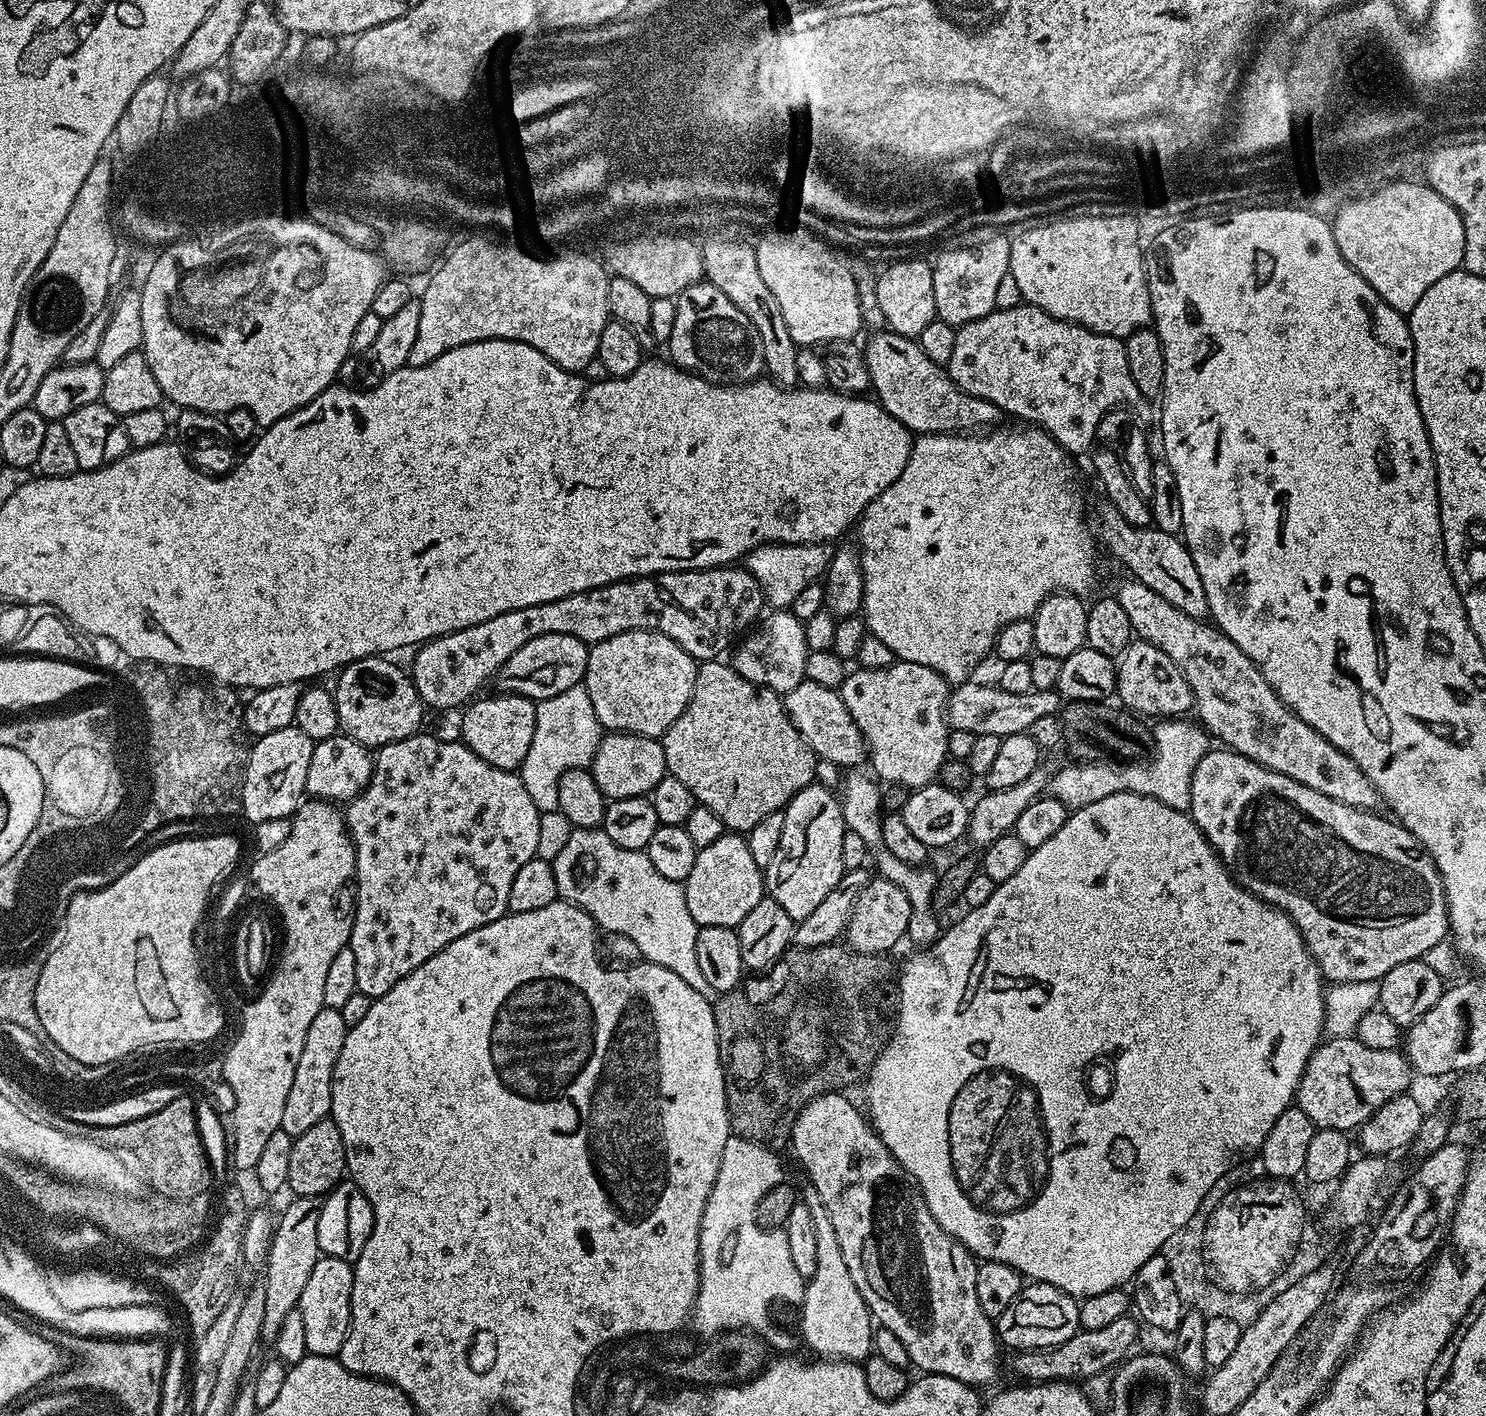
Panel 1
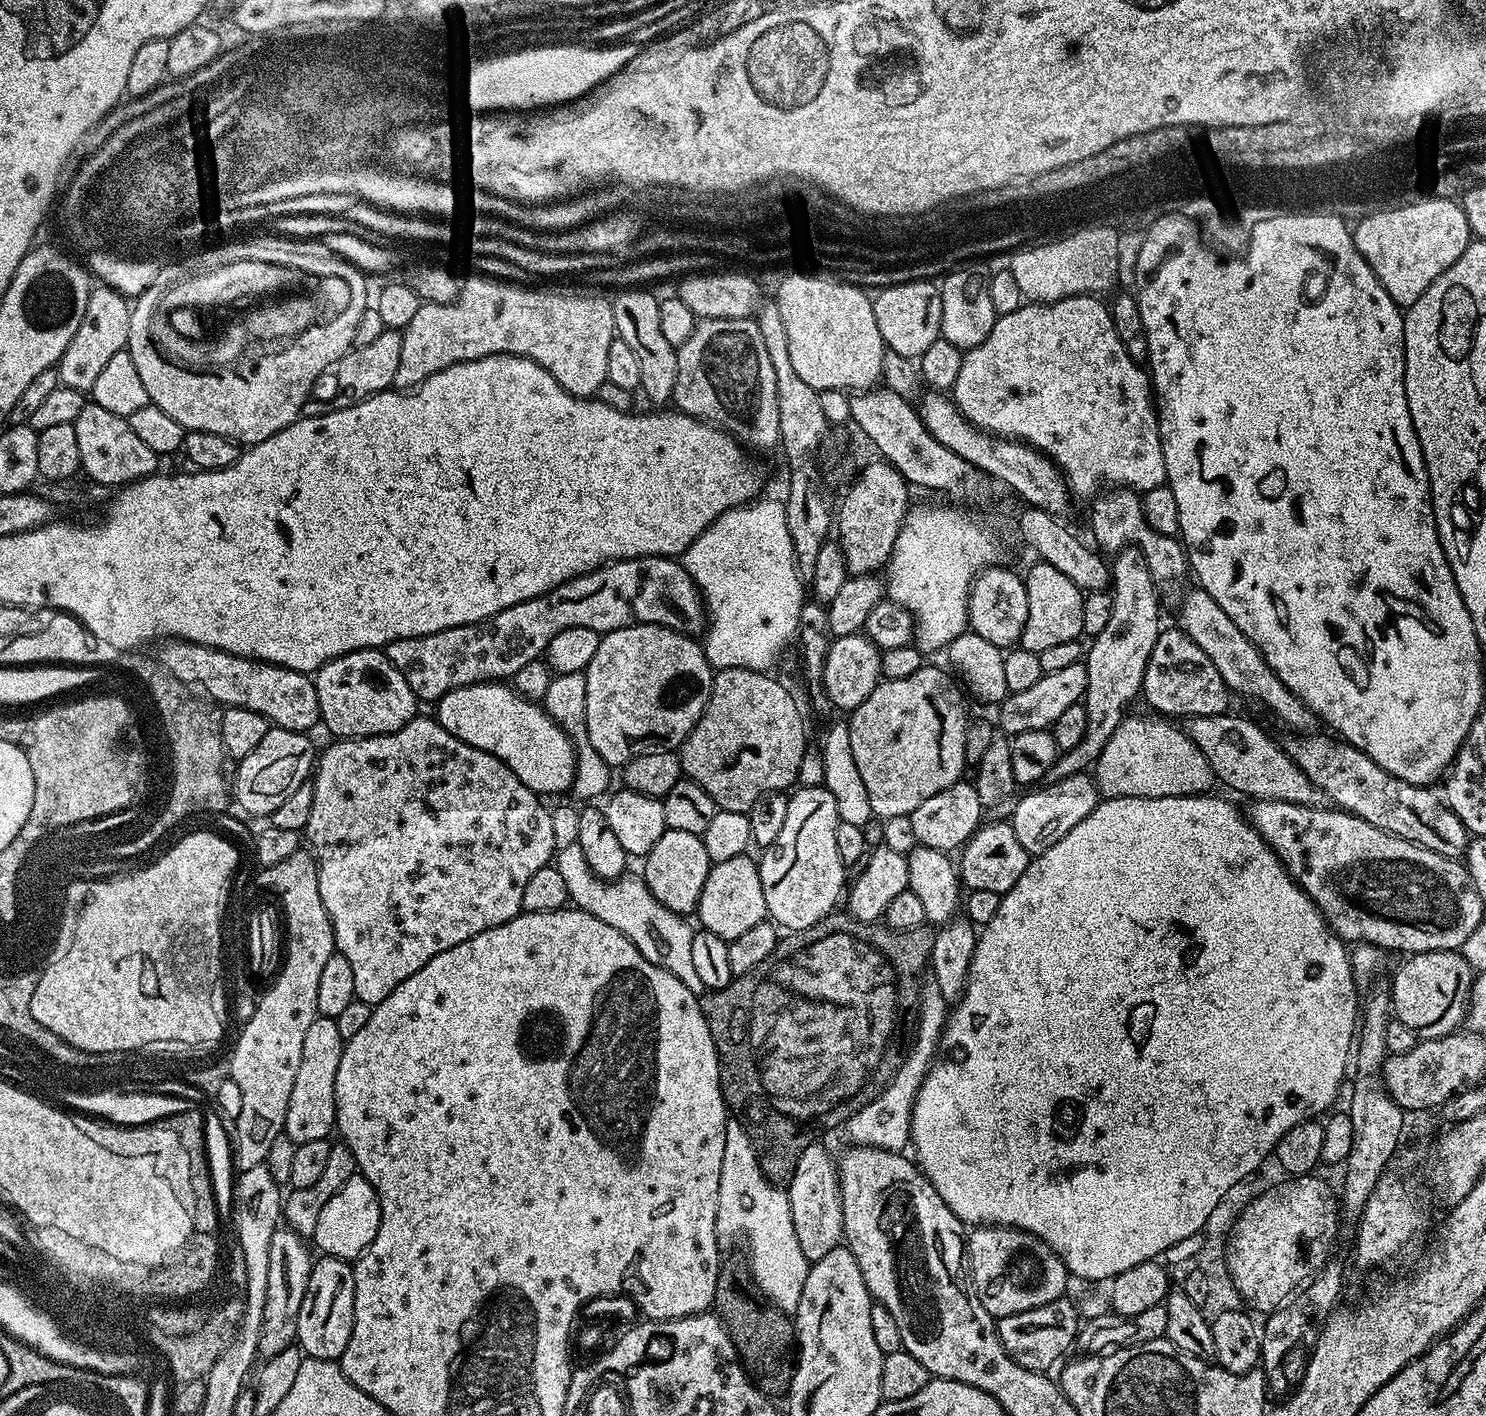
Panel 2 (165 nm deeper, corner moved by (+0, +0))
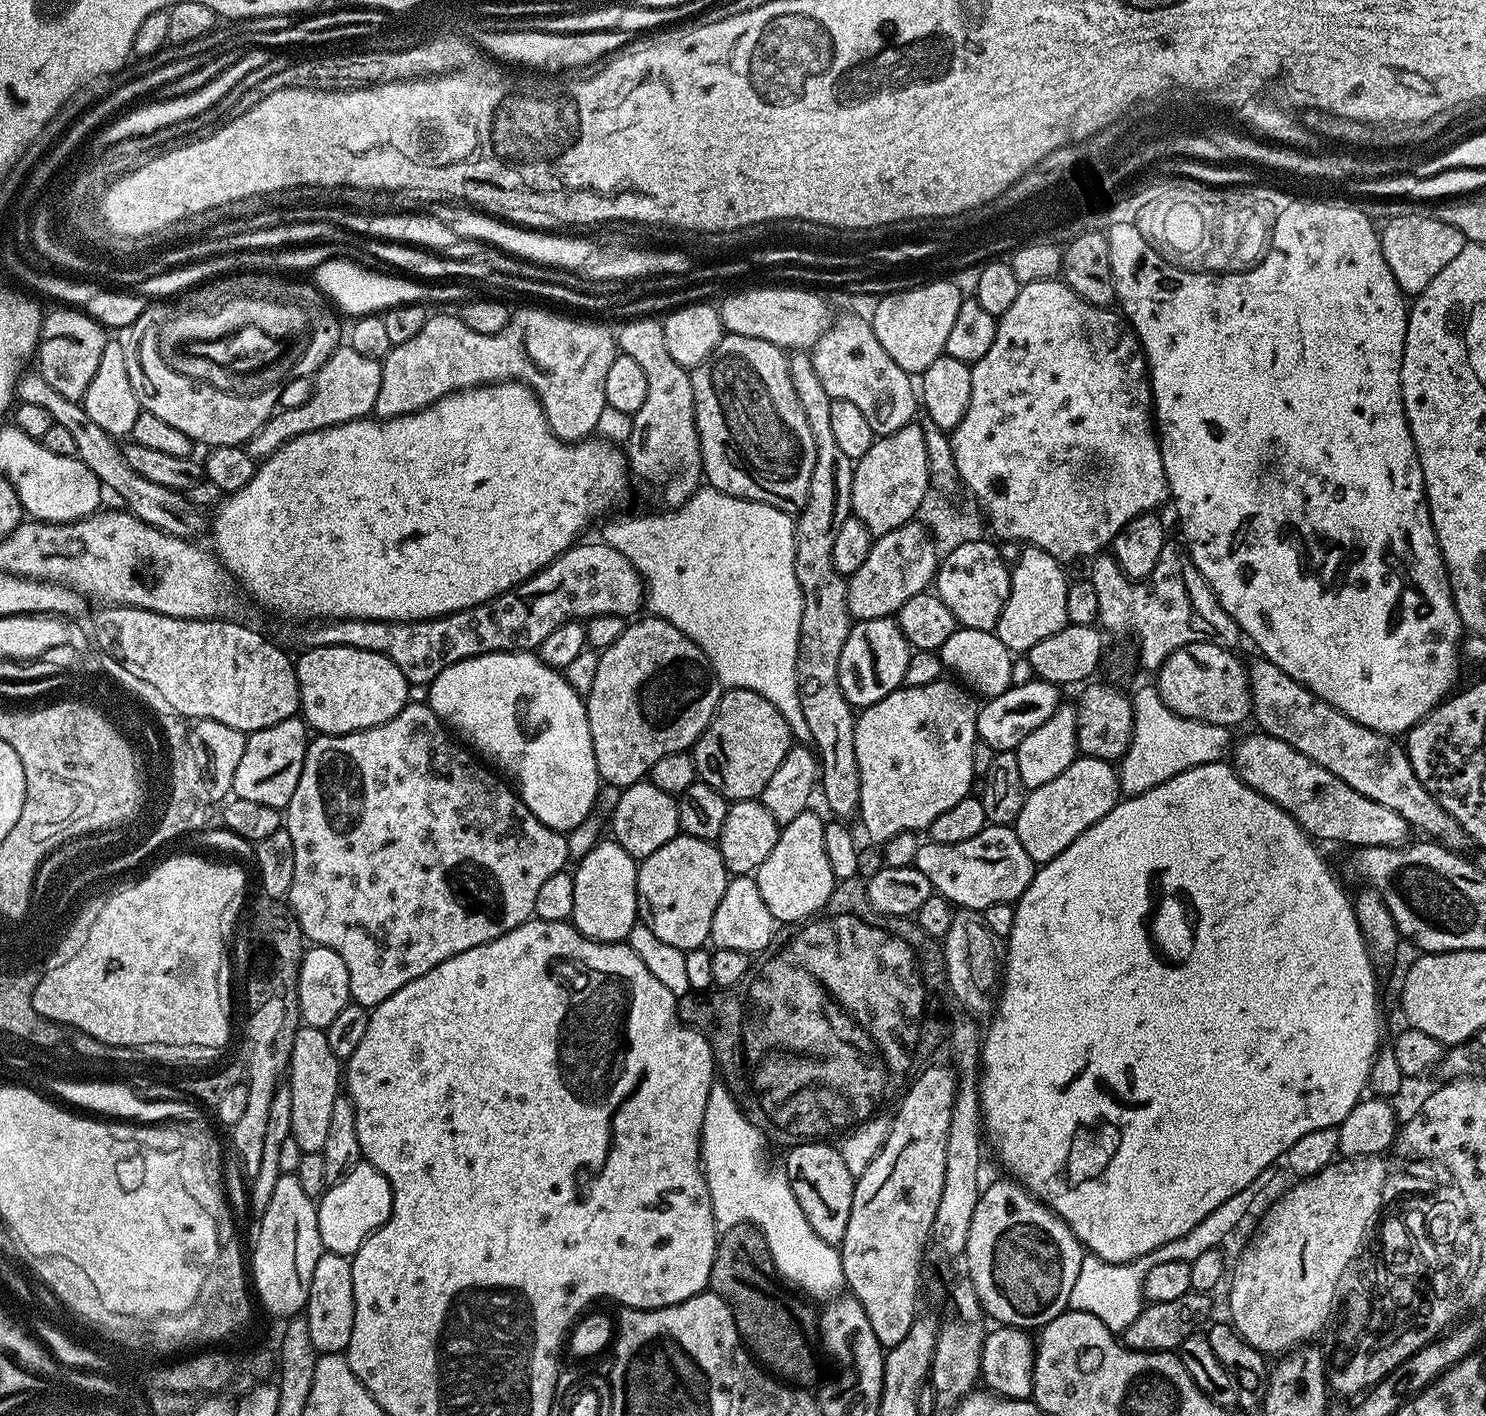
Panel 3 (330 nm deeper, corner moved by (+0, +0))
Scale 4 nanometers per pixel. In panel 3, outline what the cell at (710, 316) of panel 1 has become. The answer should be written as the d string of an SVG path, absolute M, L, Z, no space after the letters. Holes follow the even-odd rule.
M726 334L718 342L716 349L699 366L691 369L690 375L694 390L694 418L700 439L704 480L707 487L717 488L719 492L725 492L743 500L757 500L789 514L798 514L802 511L810 494L810 478L814 474L816 447L814 446L814 434L810 434L810 422L806 422L806 410L802 410L802 402L798 400L798 393L794 390L794 382L790 380L788 356L785 349L774 346L770 342L762 342L762 338L746 338L745 336Z

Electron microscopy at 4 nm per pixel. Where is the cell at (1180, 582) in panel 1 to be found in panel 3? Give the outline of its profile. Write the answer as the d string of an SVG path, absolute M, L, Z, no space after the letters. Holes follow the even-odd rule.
M1256 658L1253 664L1247 665L1247 670L1252 691L1251 715L1260 723L1257 724L1259 731L1294 746L1294 750L1342 778L1342 782L1358 790L1358 794L1366 794L1366 798L1390 806L1390 810L1402 814L1415 831L1417 828L1425 832L1428 835L1425 837L1453 850L1460 850L1466 844L1464 827L1433 793L1426 790L1426 786L1422 786L1422 782L1418 782L1418 774L1414 774L1407 751L1401 745L1399 748L1393 737L1346 718L1346 714L1315 696L1306 686L1294 682L1294 678L1274 666L1274 662Z

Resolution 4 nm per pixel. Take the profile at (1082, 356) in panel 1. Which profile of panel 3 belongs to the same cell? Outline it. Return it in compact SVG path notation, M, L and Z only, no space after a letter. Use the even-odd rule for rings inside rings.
M1060 278L1021 284L1018 298L1014 298L1010 310L1006 310L1006 314L997 319L994 342L990 342L990 350L986 350L986 354L982 354L982 358L971 365L971 369L970 406L966 406L962 422L958 422L958 426L952 429L950 437L960 483L976 495L976 500L992 527L991 535L997 541L1021 540L1021 545L1040 548L1061 562L1087 561L1101 555L1111 545L1118 530L1126 526L1126 522L1138 518L1143 512L1156 510L1164 499L1169 499L1168 475L1162 466L1158 432L1154 427L1152 385L1144 359L1144 349L1140 347L1135 332L1119 311L1099 308L1086 302L1081 296L1074 294L1074 290L1070 290Z

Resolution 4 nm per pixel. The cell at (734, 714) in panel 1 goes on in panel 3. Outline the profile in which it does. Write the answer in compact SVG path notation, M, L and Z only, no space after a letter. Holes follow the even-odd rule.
M729 688L721 695L720 704L712 716L712 721L708 723L708 729L700 735L700 739L691 749L691 754L696 763L697 777L714 790L718 790L718 794L722 794L725 800L735 802L757 799L766 782L770 782L774 770L782 766L782 758L786 758L793 746L790 726L772 703L766 702L762 694L754 694L754 690Z

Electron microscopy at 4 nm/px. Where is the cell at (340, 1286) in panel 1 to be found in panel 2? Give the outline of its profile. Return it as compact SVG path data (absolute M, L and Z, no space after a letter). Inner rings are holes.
M321 1255L310 1270L310 1282L306 1286L306 1298L302 1298L302 1310L298 1310L298 1330L295 1343L305 1357L314 1360L339 1361L346 1350L346 1342L350 1342L350 1334L354 1326L354 1274L353 1265L347 1260L339 1260L333 1256Z

